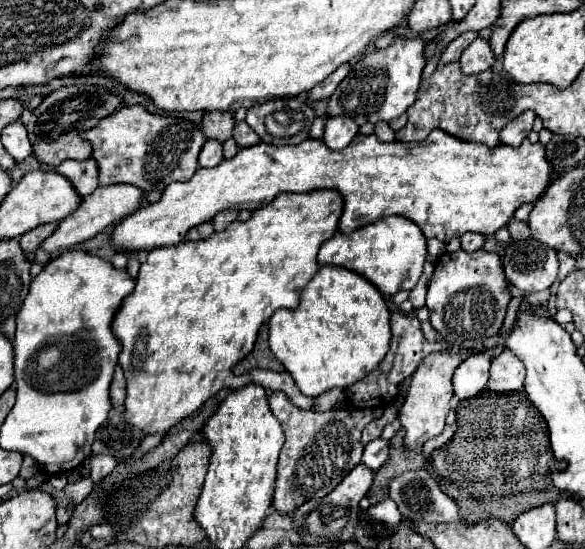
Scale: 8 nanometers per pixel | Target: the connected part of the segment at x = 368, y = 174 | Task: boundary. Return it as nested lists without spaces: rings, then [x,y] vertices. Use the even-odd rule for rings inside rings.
[[[433,130],[431,136],[423,142],[381,142],[375,134],[363,136],[357,134],[353,142],[345,150],[329,150],[321,140],[307,138],[297,146],[273,146],[273,144],[257,144],[251,148],[241,148],[235,158],[223,160],[213,168],[199,168],[189,182],[173,182],[163,192],[157,204],[149,204],[141,208],[123,222],[115,226],[113,242],[123,252],[133,250],[153,250],[163,246],[173,246],[185,238],[185,232],[201,222],[211,220],[219,210],[225,208],[245,208],[245,210],[259,210],[267,206],[279,192],[311,192],[319,188],[335,188],[343,194],[345,206],[343,216],[339,220],[339,232],[351,234],[353,230],[379,220],[381,216],[399,214],[411,218],[425,238],[437,238],[447,242],[455,236],[463,236],[465,232],[479,232],[479,234],[495,234],[499,228],[507,226],[513,218],[515,210],[521,204],[537,202],[551,178],[555,174],[553,164],[545,156],[545,146],[541,142],[531,144],[527,138],[521,146],[505,146],[499,144],[489,148],[485,144],[473,144],[465,140],[451,138],[443,134],[443,130]]]

